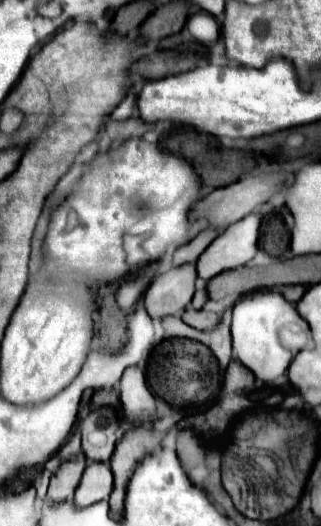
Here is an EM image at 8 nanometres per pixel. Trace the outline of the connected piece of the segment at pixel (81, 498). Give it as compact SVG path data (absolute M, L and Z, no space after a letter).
M88 463L82 481L74 495L74 505L84 509L98 501L108 499L112 493L112 471L104 463Z

